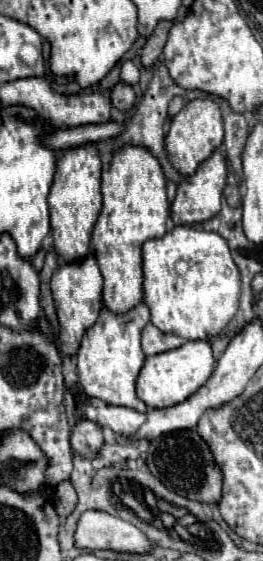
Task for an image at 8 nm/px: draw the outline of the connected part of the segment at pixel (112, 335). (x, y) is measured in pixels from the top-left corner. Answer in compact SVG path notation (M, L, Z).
M146 302L134 306L134 318L116 314L106 306L100 308L98 322L90 326L78 350L78 376L84 392L90 398L100 398L110 406L124 406L136 412L146 412L146 404L136 398L134 382L146 360L140 348L140 330L150 322L150 308Z

